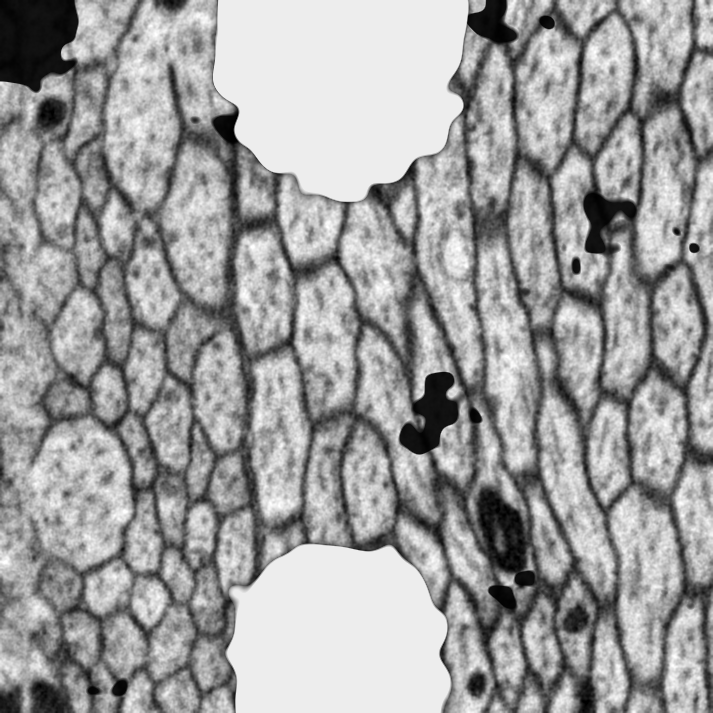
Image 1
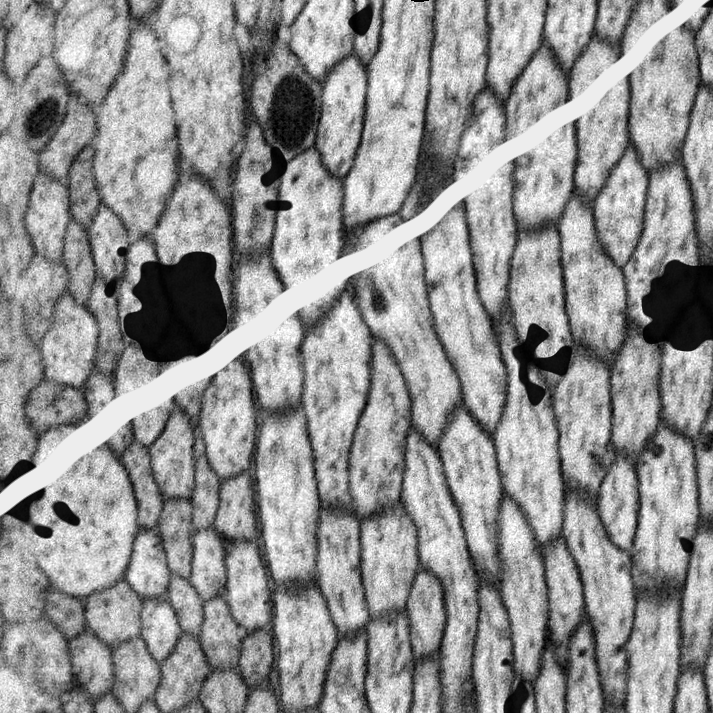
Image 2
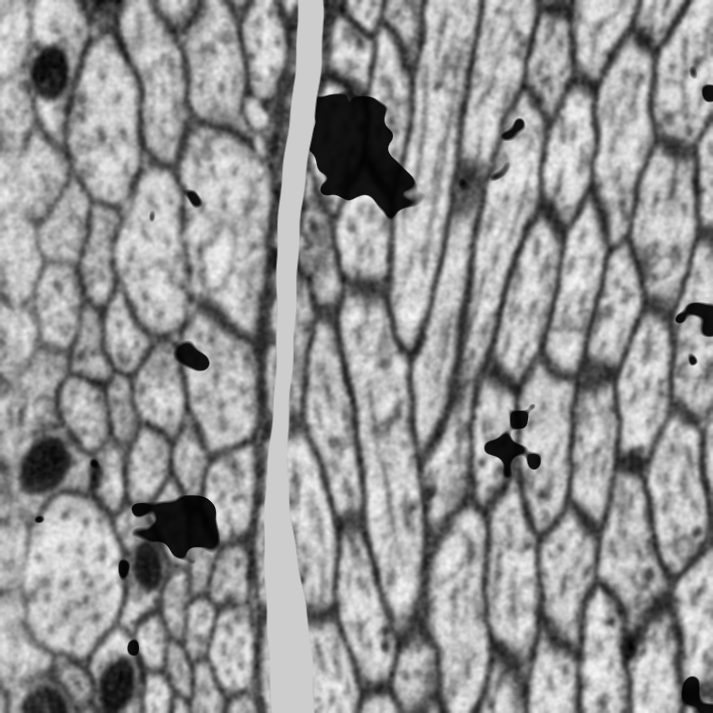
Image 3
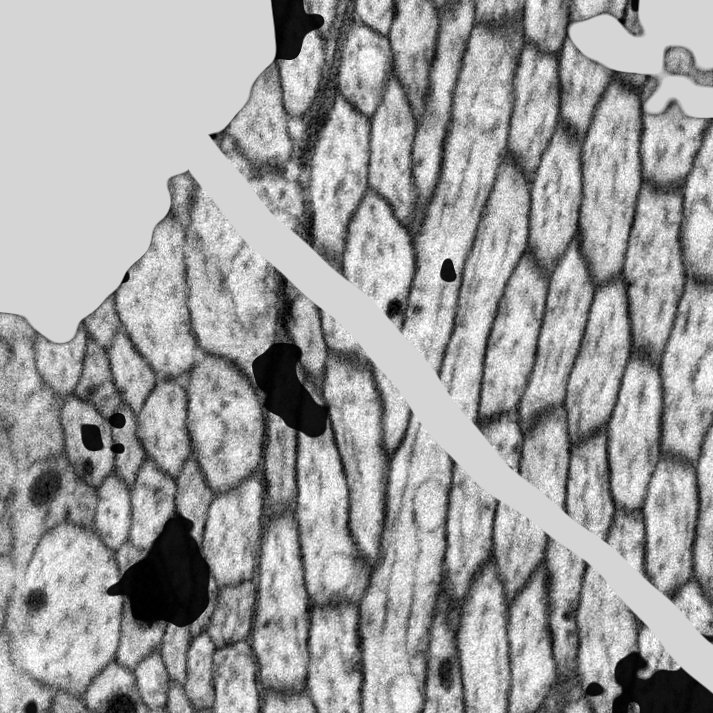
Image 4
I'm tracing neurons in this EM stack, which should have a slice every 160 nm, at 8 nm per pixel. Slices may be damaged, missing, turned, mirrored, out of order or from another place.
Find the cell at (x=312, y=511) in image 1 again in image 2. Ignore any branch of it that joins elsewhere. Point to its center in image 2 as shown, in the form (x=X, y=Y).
(x=340, y=573)

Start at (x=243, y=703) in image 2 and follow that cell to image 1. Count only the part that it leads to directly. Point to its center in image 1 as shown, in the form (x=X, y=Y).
(x=213, y=661)

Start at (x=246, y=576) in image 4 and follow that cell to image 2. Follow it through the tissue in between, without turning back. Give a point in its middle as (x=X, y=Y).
(x=229, y=419)

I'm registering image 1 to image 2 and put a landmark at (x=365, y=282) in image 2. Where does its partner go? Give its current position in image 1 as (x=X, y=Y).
(x=360, y=275)

